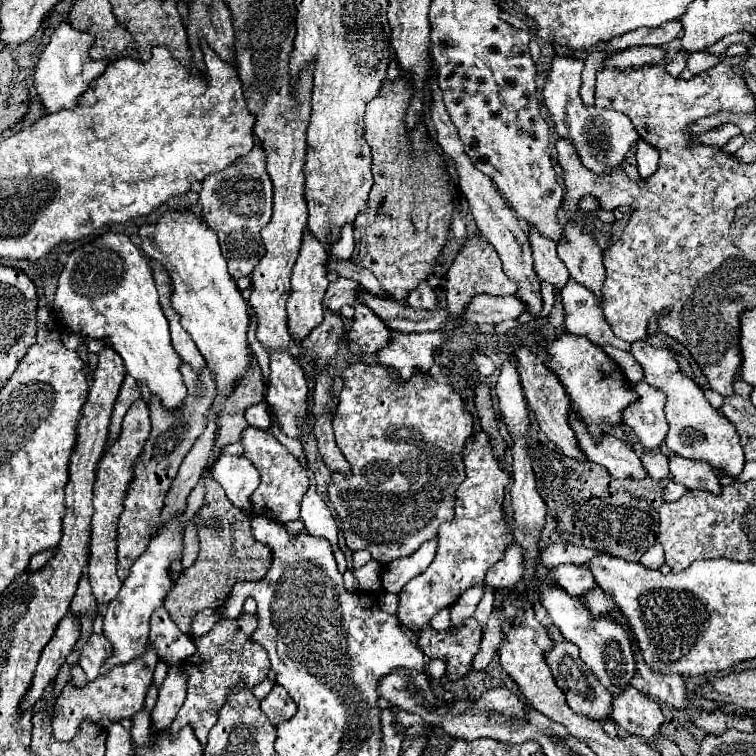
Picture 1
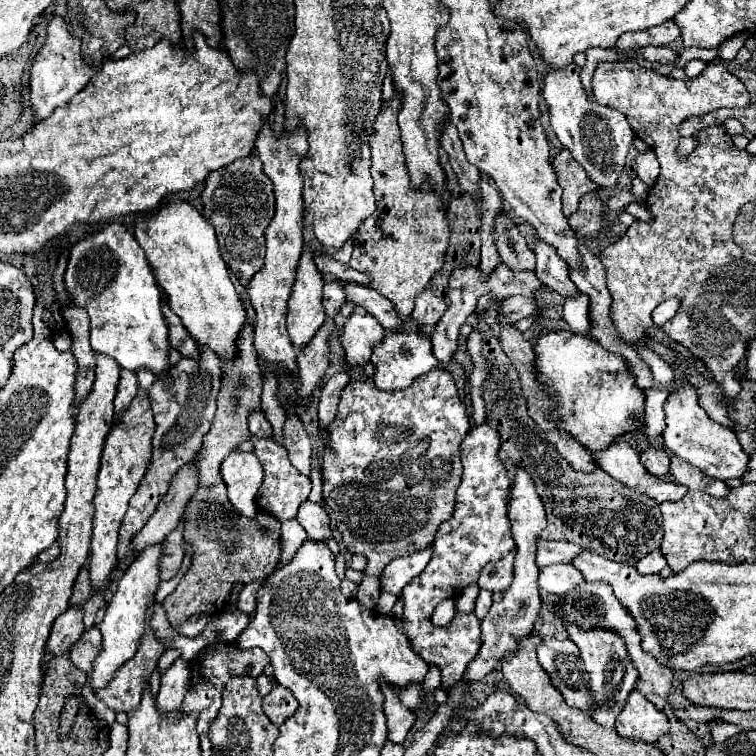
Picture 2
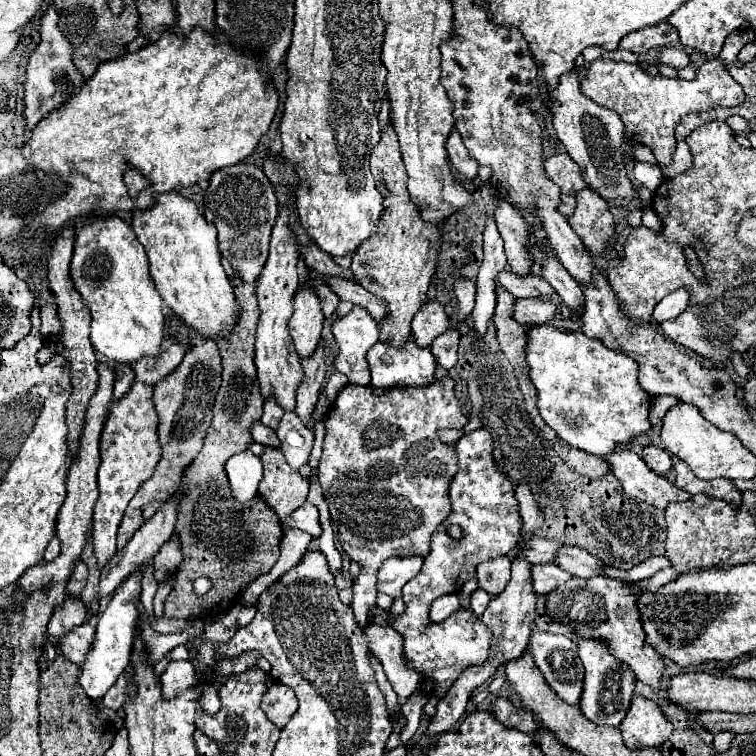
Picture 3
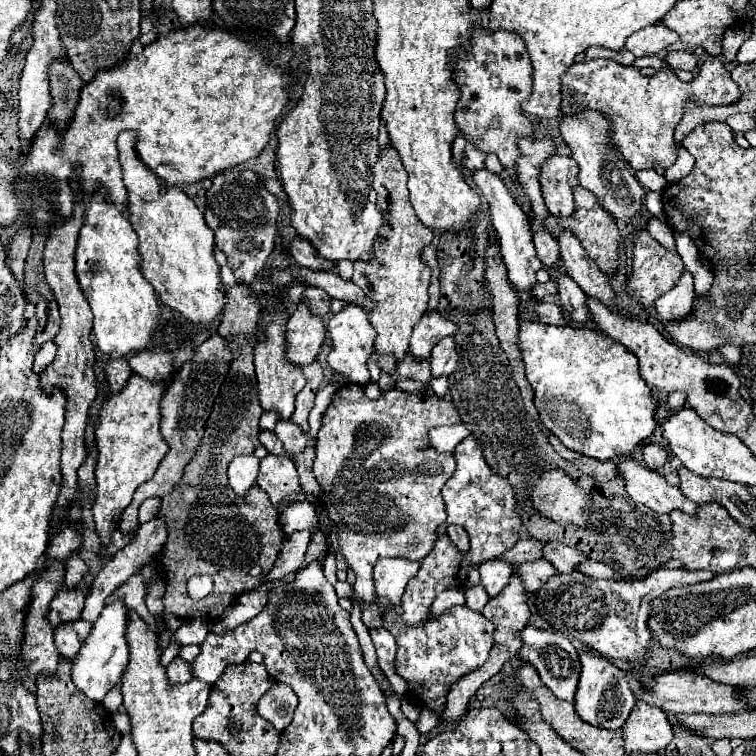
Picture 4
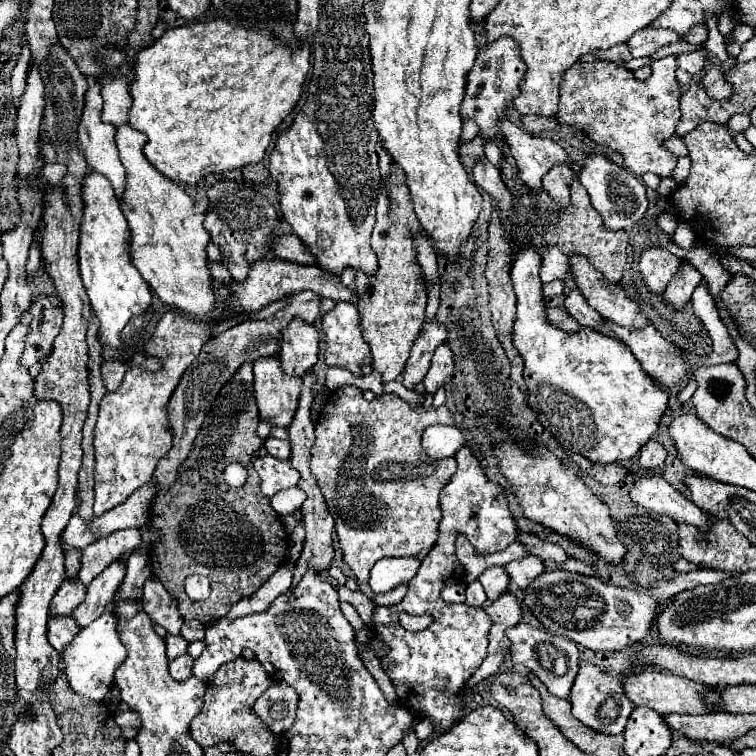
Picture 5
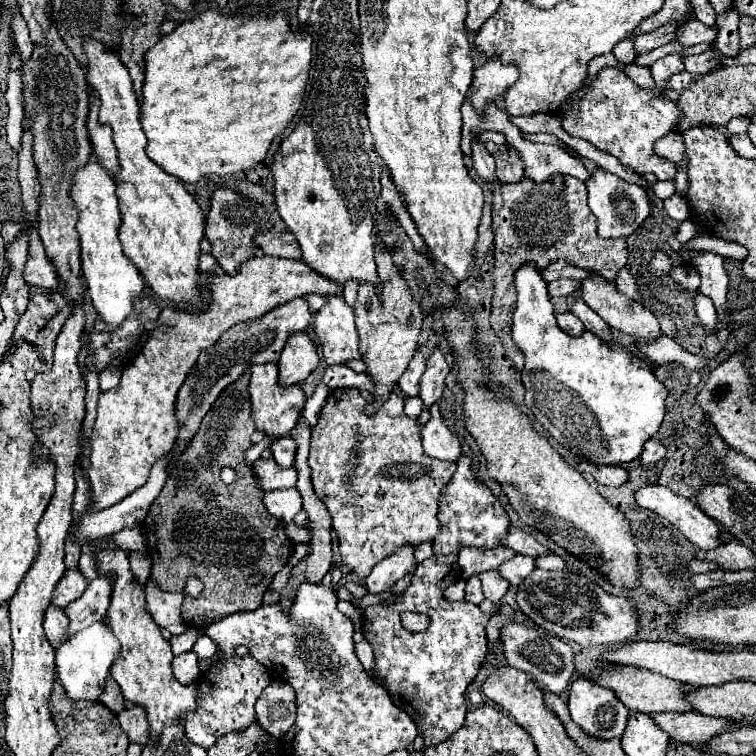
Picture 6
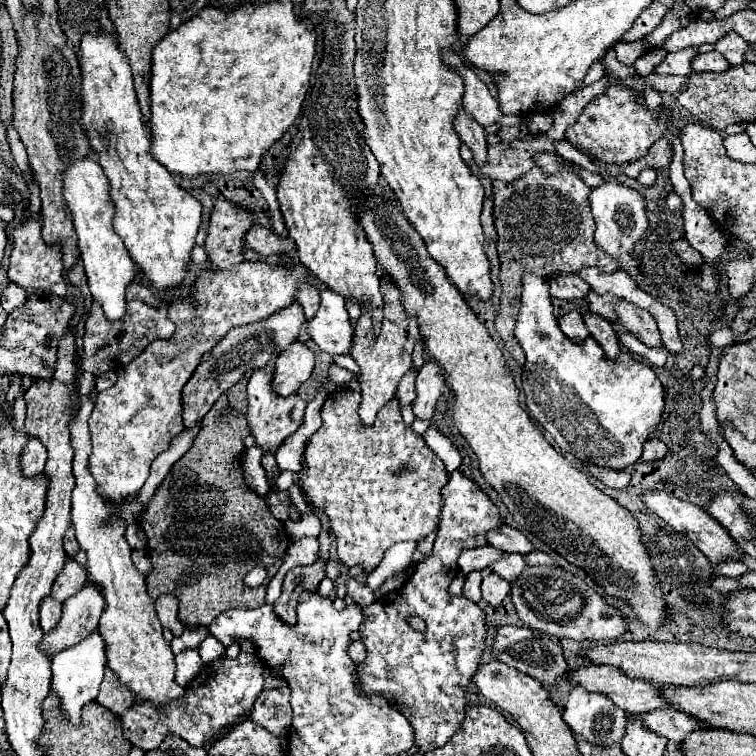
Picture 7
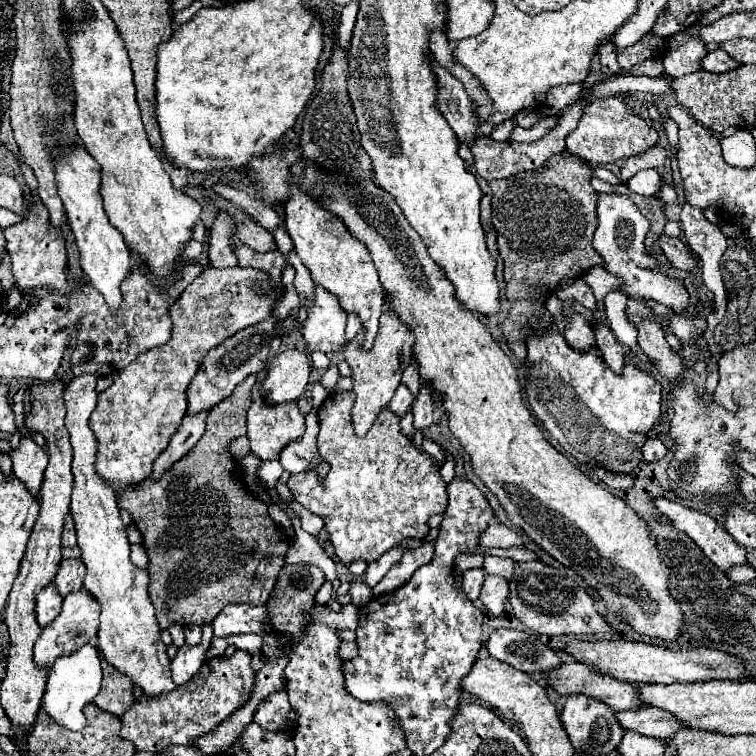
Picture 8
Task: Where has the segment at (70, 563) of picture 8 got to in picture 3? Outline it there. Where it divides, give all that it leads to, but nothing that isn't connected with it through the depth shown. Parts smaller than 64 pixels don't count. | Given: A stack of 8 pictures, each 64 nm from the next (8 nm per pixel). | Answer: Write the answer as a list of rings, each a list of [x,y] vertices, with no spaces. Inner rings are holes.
[[[68,598],[62,608],[54,610],[48,622],[48,638],[58,644],[64,636],[68,636],[74,628],[78,628],[86,618],[86,606],[80,598]]]

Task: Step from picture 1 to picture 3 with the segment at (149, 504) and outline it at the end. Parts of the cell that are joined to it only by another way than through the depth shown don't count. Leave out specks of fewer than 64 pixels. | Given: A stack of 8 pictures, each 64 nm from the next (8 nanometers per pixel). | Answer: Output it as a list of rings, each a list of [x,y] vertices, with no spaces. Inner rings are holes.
[[[202,340],[196,342],[190,348],[190,352],[186,352],[184,360],[178,364],[174,372],[170,372],[154,386],[154,406],[158,414],[158,444],[162,448],[162,456],[154,474],[140,486],[140,490],[136,492],[136,496],[130,500],[126,508],[126,514],[118,530],[118,550],[122,550],[128,544],[128,540],[134,536],[134,532],[144,524],[142,508],[150,502],[160,502],[162,498],[170,498],[182,482],[184,468],[202,450],[204,434],[208,432],[212,422],[212,408],[220,388],[220,374],[222,374],[222,358],[216,342]]]

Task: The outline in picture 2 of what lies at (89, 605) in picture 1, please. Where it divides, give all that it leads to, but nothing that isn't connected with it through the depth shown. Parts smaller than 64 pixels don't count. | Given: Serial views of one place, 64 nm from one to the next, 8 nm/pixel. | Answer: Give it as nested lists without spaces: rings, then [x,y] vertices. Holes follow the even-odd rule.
[[[82,566],[76,584],[74,584],[74,592],[70,598],[70,606],[82,606],[84,602],[88,602],[88,598],[92,598],[92,586],[90,586],[90,576],[88,576],[88,568]]]

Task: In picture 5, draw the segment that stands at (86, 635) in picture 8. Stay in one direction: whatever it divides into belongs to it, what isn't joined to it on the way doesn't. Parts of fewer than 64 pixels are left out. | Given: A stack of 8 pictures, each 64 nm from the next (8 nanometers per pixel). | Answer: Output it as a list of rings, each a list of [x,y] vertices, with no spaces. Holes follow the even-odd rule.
[[[118,558],[90,582],[84,602],[78,606],[78,610],[74,610],[74,618],[82,628],[94,622],[102,614],[104,606],[112,602],[118,586],[126,576],[126,564],[128,562],[124,558]]]

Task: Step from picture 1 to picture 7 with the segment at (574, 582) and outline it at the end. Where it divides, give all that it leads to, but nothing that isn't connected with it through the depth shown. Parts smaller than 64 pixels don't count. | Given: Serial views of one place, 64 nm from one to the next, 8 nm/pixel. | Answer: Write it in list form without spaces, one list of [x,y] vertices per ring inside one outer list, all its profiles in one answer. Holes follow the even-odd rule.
[[[510,554],[508,558],[502,558],[502,562],[494,562],[494,566],[490,566],[490,570],[502,576],[506,582],[514,582],[526,568],[528,564],[522,554]]]

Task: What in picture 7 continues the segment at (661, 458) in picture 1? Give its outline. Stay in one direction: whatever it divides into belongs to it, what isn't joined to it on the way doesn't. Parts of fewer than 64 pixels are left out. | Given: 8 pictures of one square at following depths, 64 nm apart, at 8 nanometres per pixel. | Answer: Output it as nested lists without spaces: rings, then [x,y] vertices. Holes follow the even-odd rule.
[[[648,440],[646,446],[644,446],[644,452],[642,452],[642,460],[644,462],[654,462],[654,460],[664,458],[666,452],[668,452],[668,448],[664,446],[664,442],[660,442],[660,440]]]

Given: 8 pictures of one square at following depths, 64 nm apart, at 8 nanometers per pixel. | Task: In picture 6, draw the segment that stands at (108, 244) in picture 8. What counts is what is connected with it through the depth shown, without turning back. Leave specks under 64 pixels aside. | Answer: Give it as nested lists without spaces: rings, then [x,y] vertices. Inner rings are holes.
[[[88,162],[84,168],[78,168],[74,174],[72,200],[78,208],[78,224],[76,230],[80,234],[80,260],[82,274],[88,286],[88,294],[100,318],[106,324],[120,326],[132,312],[134,302],[142,300],[146,294],[146,284],[138,268],[124,256],[118,234],[122,226],[122,216],[118,210],[118,198],[114,194],[116,184],[96,162]]]

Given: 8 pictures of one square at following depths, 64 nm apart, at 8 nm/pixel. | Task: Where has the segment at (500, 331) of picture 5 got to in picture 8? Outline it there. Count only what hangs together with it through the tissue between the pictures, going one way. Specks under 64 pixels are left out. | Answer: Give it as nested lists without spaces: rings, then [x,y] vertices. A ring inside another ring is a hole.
[[[564,152],[550,158],[550,162],[538,170],[516,174],[506,182],[490,182],[492,224],[498,236],[498,252],[504,260],[506,300],[510,302],[502,334],[520,362],[526,360],[522,326],[532,326],[536,330],[553,326],[552,316],[530,302],[530,286],[538,284],[542,290],[552,292],[562,280],[580,278],[584,270],[602,264],[602,256],[592,248],[596,192],[588,184],[590,176],[588,162]]]

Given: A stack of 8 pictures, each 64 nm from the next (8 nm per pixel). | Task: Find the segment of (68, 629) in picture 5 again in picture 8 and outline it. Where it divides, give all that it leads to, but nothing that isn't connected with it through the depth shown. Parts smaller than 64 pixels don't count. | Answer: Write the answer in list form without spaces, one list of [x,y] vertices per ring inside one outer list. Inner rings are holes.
[[[50,584],[46,590],[42,590],[42,594],[38,594],[38,602],[36,602],[38,624],[42,628],[48,626],[60,614],[60,606],[62,606],[62,596],[58,596],[54,584]]]

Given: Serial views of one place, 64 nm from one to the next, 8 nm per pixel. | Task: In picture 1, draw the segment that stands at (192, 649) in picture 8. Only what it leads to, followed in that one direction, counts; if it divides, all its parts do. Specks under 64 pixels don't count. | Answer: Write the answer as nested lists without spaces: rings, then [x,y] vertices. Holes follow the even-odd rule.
[[[174,666],[174,670],[168,670],[168,676],[158,692],[158,702],[152,710],[152,730],[162,734],[170,728],[170,724],[174,722],[178,710],[184,704],[186,698],[186,678],[182,678],[182,670],[178,670],[178,666]]]

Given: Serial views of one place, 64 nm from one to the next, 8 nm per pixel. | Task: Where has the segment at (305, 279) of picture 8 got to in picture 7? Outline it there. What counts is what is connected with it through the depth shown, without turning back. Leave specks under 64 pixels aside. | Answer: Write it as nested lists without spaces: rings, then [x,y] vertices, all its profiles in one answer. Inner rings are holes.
[[[306,284],[304,286],[300,286],[300,294],[298,294],[298,298],[296,298],[298,302],[302,302],[302,306],[304,306],[304,312],[306,312],[306,318],[310,320],[316,312],[318,312],[318,308],[320,308],[320,292],[318,290],[314,290],[314,288],[308,288]]]

